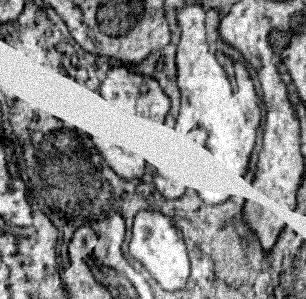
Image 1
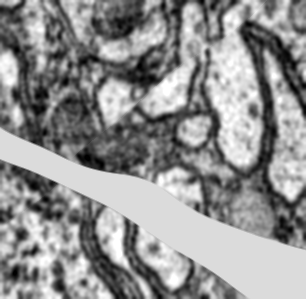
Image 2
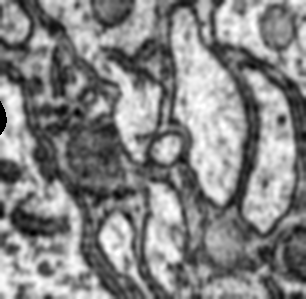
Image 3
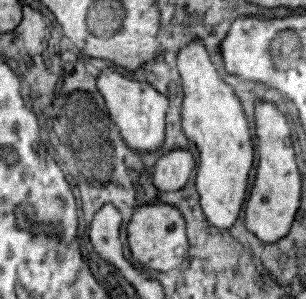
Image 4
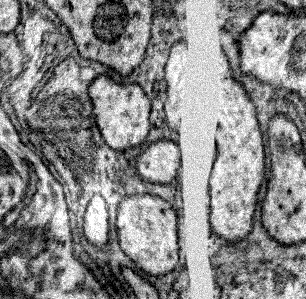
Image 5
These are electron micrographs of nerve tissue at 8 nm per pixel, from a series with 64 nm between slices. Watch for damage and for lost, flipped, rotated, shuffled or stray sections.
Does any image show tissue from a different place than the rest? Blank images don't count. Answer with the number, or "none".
none

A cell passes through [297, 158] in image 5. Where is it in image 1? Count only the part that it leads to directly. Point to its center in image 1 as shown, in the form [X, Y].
[277, 176]

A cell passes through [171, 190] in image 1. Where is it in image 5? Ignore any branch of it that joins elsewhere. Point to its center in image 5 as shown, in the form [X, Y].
[158, 165]

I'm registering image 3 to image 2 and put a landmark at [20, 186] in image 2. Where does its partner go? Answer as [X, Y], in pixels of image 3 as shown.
[40, 178]

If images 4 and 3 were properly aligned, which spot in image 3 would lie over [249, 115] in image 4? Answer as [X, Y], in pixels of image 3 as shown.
[246, 92]

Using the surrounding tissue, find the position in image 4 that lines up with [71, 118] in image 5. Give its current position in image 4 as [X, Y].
[92, 111]

